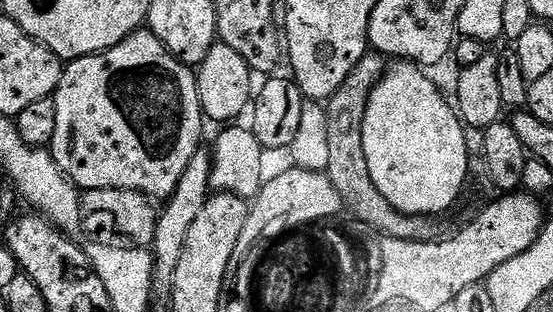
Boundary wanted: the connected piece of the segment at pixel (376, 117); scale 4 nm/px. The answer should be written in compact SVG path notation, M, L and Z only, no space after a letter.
M393 60L373 87L362 123L362 147L374 187L398 212L439 215L460 197L468 181L468 137L455 108L440 94L425 70L411 61Z

